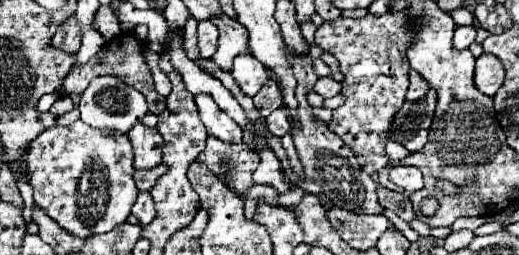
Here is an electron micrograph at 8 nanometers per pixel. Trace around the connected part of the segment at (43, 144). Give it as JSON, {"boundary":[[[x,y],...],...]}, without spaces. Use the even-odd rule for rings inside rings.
{"boundary":[[[80,119],[68,127],[50,127],[42,131],[30,145],[26,155],[26,167],[30,173],[30,185],[36,205],[40,205],[48,215],[56,217],[58,225],[68,233],[86,239],[90,235],[100,235],[112,231],[116,225],[124,223],[130,215],[130,209],[136,201],[138,189],[134,185],[134,167],[132,167],[132,147],[126,135],[114,135],[112,131],[98,131],[82,123]],[[82,181],[82,215],[78,207],[78,185]]]}

